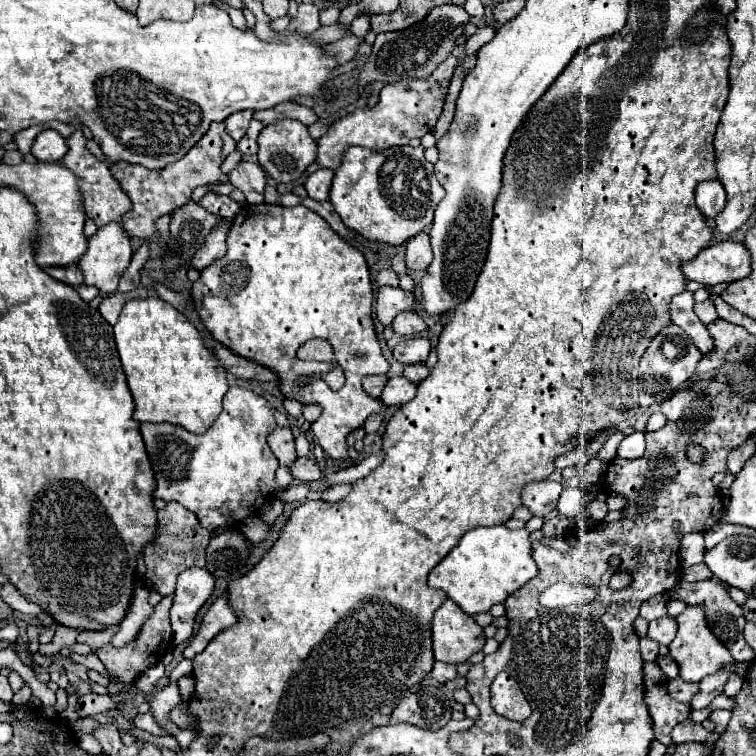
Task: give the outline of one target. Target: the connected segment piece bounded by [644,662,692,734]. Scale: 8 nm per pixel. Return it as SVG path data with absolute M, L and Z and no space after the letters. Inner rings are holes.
M646 662L644 664L646 704L654 720L656 734L670 734L672 728L682 720L686 720L692 710L688 704L680 704L678 700L670 698L666 684L668 684L668 678L660 670L660 666L656 662Z

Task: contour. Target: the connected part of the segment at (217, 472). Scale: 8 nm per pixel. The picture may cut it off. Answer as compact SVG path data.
M232 386L226 392L222 414L208 428L208 432L200 436L190 434L188 430L172 424L140 426L156 474L156 482L160 484L160 498L174 500L184 508L188 508L190 512L194 512L200 524L210 532L216 532L218 528L226 528L226 526L238 526L244 518L254 516L264 506L264 502L274 498L274 488L276 488L274 472L278 468L278 460L272 454L270 446L266 444L266 438L274 428L276 428L276 420L274 420L272 404L262 396L238 386Z

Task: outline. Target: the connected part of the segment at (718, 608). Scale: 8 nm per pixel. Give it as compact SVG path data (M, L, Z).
M710 578L710 580L704 580L704 582L680 582L672 592L670 592L672 598L682 598L686 604L702 604L704 610L706 610L706 618L708 618L708 624L712 628L712 632L716 632L716 638L720 642L724 642L724 646L730 650L732 658L734 660L752 660L754 658L754 652L752 648L744 642L744 624L746 624L746 618L744 618L744 612L742 608L730 598L730 594L722 588L722 584L716 580L716 578Z

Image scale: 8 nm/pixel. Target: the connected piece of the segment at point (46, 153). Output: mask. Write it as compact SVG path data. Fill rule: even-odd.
M42 130L32 144L32 154L40 162L56 162L66 150L66 140L56 130Z

